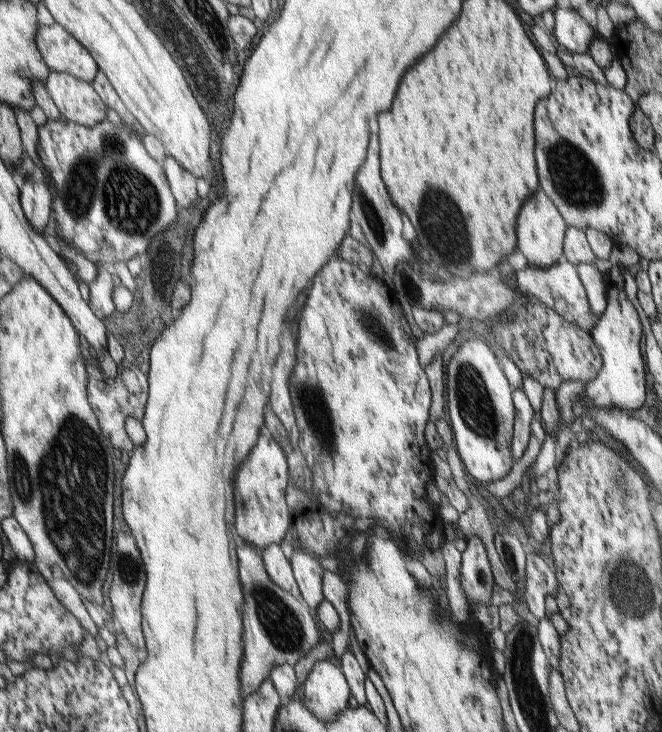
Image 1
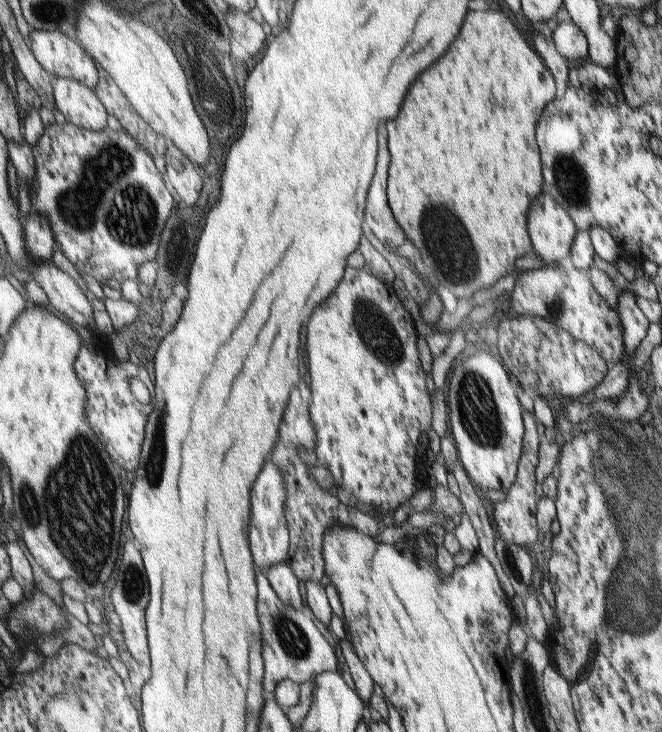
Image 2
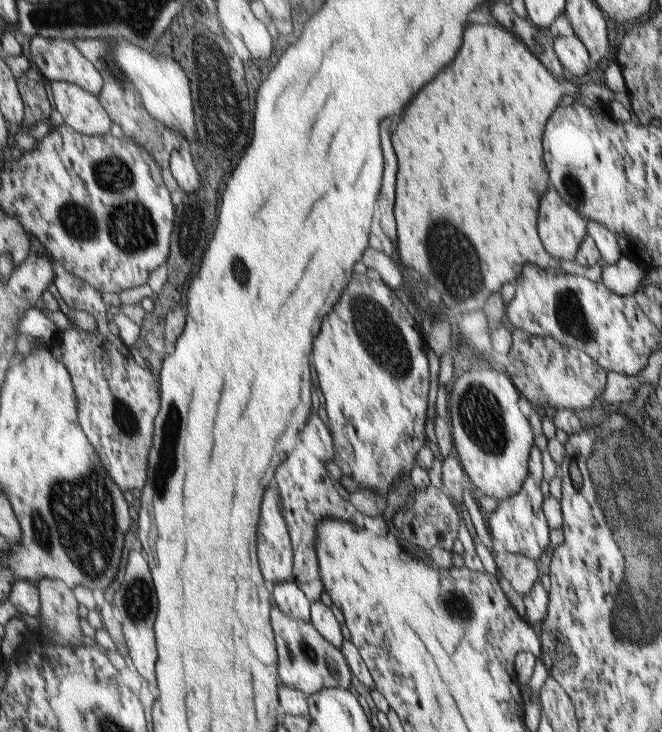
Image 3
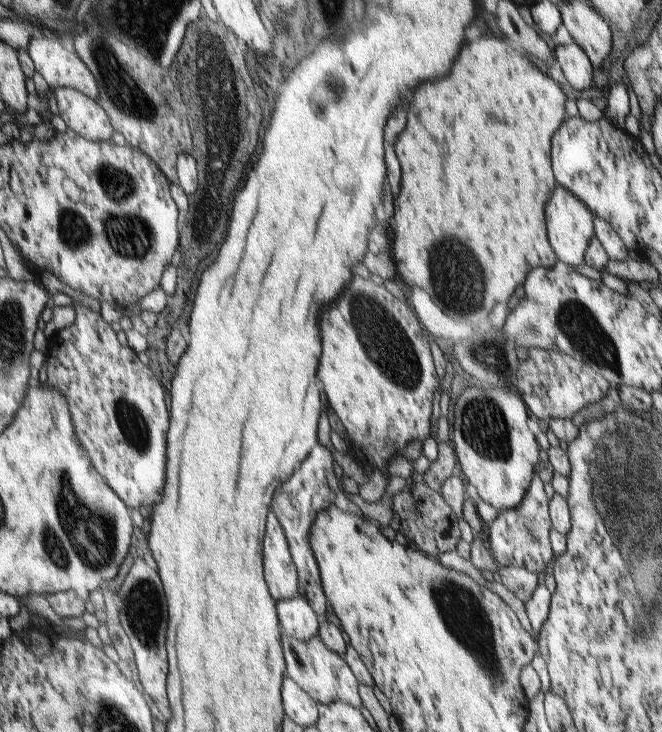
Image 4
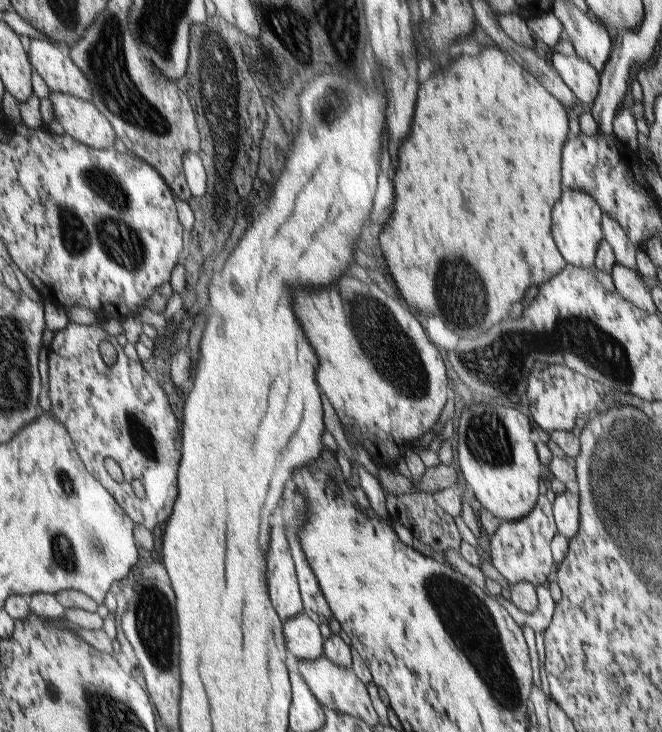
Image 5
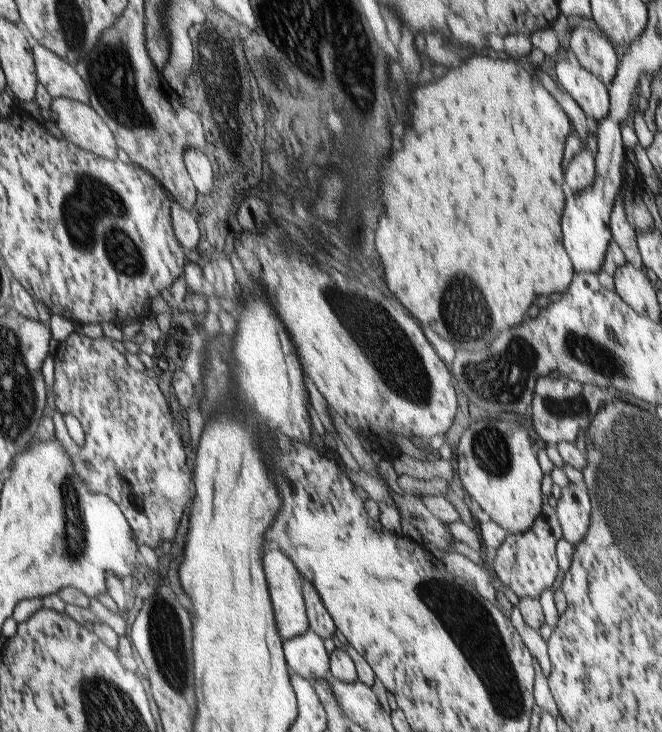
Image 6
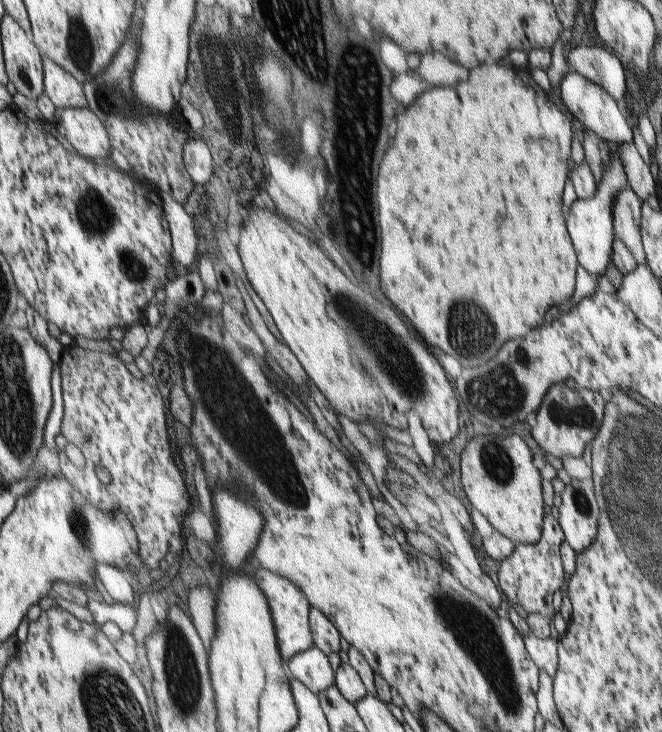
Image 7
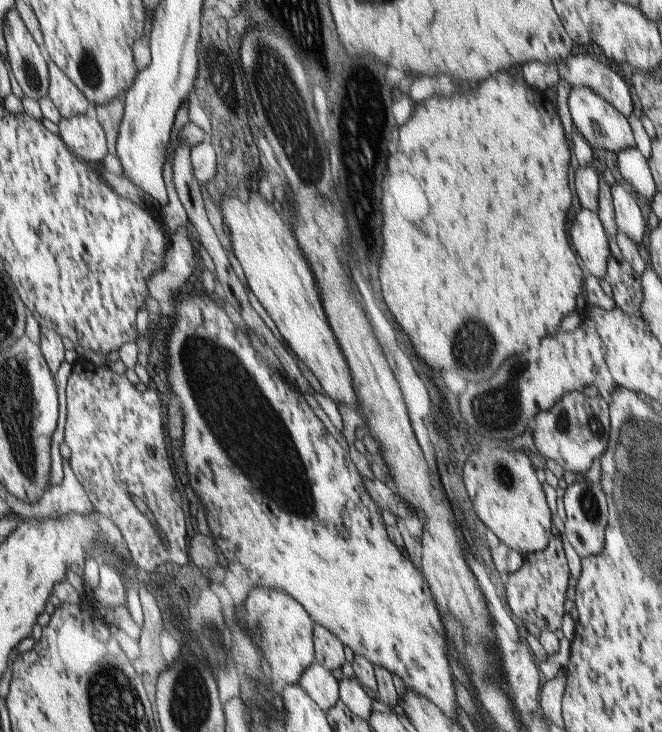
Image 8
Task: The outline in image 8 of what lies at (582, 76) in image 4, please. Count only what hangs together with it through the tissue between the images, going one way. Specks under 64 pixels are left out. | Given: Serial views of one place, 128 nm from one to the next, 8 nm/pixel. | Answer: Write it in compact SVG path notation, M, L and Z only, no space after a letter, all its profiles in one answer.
M583 86L572 87L568 96L568 106L574 126L580 134L586 138L594 150L609 150L618 154L618 150L632 149L636 147L632 128L628 124L628 118L619 109L614 108L603 96L594 92L591 88Z

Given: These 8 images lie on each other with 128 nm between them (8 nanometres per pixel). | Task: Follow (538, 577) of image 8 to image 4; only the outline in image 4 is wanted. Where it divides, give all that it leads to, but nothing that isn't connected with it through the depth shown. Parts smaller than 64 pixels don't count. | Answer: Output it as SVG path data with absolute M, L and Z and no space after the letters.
M536 473L526 496L520 502L520 506L511 508L510 511L499 511L498 518L489 524L486 543L491 555L500 564L500 567L519 566L540 576L545 574L546 566L554 557L549 537L553 526L543 482L539 473Z

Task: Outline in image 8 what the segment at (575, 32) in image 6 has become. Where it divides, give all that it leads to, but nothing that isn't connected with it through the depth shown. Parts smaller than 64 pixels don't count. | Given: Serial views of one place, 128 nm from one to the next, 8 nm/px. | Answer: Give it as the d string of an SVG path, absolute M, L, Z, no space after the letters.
M570 54L565 58L561 67L564 72L564 80L566 80L570 86L591 88L626 116L630 117L638 113L637 104L635 104L634 100L630 97L630 91L628 90L626 82L613 71L610 66L602 64L602 62L596 60L592 54L587 56L586 54L576 54L576 56Z

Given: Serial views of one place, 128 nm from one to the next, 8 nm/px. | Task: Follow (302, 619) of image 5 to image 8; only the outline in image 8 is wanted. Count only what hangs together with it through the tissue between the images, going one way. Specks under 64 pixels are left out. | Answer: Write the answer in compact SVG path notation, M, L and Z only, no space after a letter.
M315 662L303 674L299 685L305 689L320 705L325 713L340 700L339 682L322 664Z

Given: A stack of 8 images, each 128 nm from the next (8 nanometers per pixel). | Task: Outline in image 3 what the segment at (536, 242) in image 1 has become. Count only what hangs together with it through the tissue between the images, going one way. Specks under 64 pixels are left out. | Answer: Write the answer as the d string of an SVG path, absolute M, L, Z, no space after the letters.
M548 192L544 196L544 208L540 208L540 236L544 236L544 244L548 244L554 261L572 262L582 238L586 238L586 220L558 192Z

